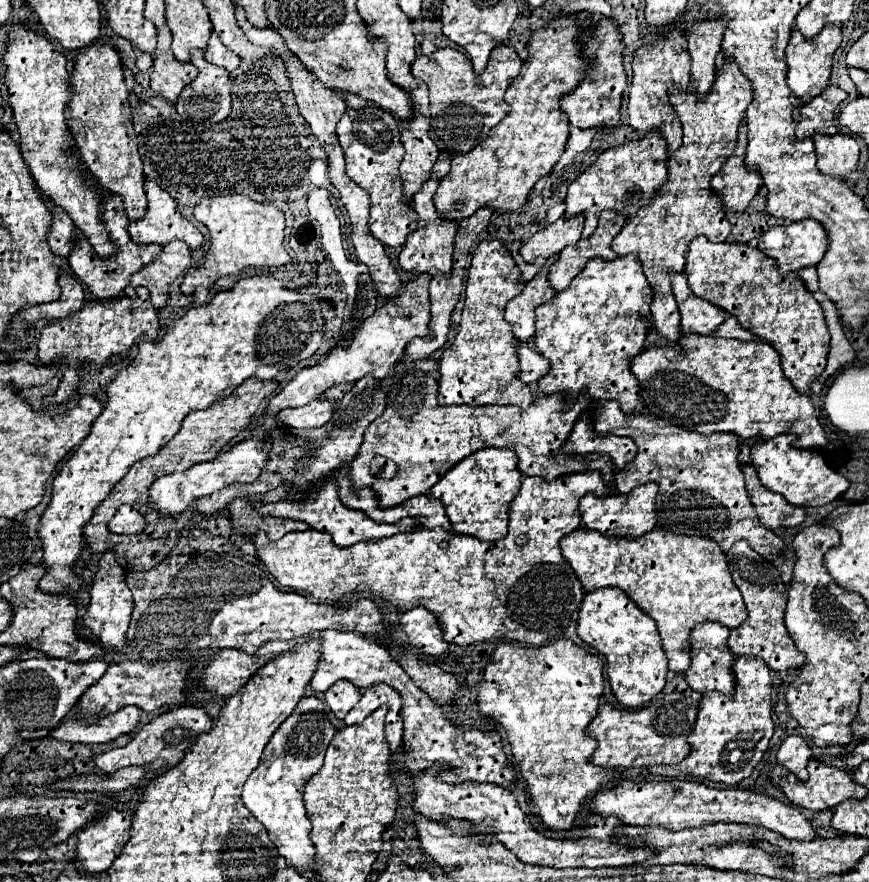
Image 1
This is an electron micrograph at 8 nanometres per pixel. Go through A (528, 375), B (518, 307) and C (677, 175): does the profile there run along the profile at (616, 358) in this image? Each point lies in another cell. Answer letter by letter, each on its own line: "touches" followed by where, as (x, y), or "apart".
A: touches (548, 362)
B: touches (535, 310)
C: touches (646, 278)

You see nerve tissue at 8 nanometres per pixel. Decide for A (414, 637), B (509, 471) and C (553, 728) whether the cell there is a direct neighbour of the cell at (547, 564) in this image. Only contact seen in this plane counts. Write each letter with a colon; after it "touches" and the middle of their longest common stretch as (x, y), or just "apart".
A: touches (431, 613)
B: touches (507, 523)
C: touches (520, 642)

